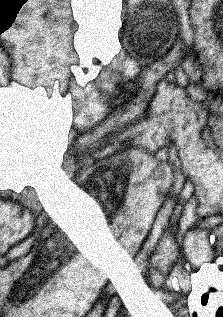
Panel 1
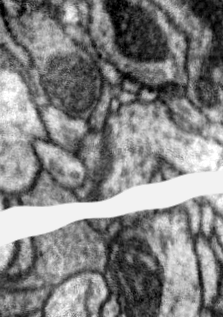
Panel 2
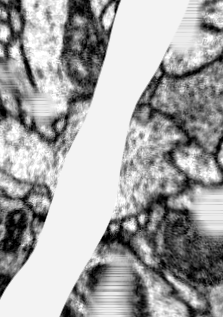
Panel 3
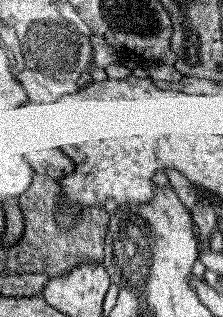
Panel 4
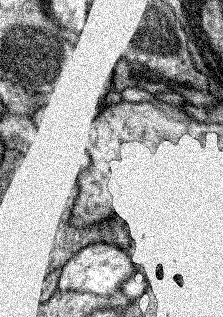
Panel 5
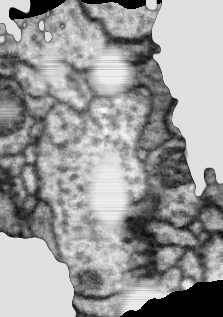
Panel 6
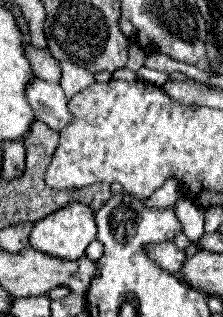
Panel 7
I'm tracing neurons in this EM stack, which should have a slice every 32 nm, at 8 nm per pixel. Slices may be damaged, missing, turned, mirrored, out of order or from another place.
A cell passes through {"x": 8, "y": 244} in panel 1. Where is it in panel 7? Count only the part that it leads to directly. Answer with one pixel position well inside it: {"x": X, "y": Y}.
{"x": 67, "y": 233}

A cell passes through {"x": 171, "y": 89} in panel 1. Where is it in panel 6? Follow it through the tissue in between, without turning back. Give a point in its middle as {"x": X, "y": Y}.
{"x": 87, "y": 161}

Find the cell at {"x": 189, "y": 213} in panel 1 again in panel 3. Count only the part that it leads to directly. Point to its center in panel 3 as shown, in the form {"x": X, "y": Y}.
{"x": 9, "y": 103}

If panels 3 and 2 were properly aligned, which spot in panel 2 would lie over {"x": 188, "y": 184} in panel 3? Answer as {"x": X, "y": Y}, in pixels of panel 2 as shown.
{"x": 67, "y": 143}

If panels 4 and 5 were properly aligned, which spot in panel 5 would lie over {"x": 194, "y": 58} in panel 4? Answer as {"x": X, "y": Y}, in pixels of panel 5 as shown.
{"x": 222, "y": 77}

